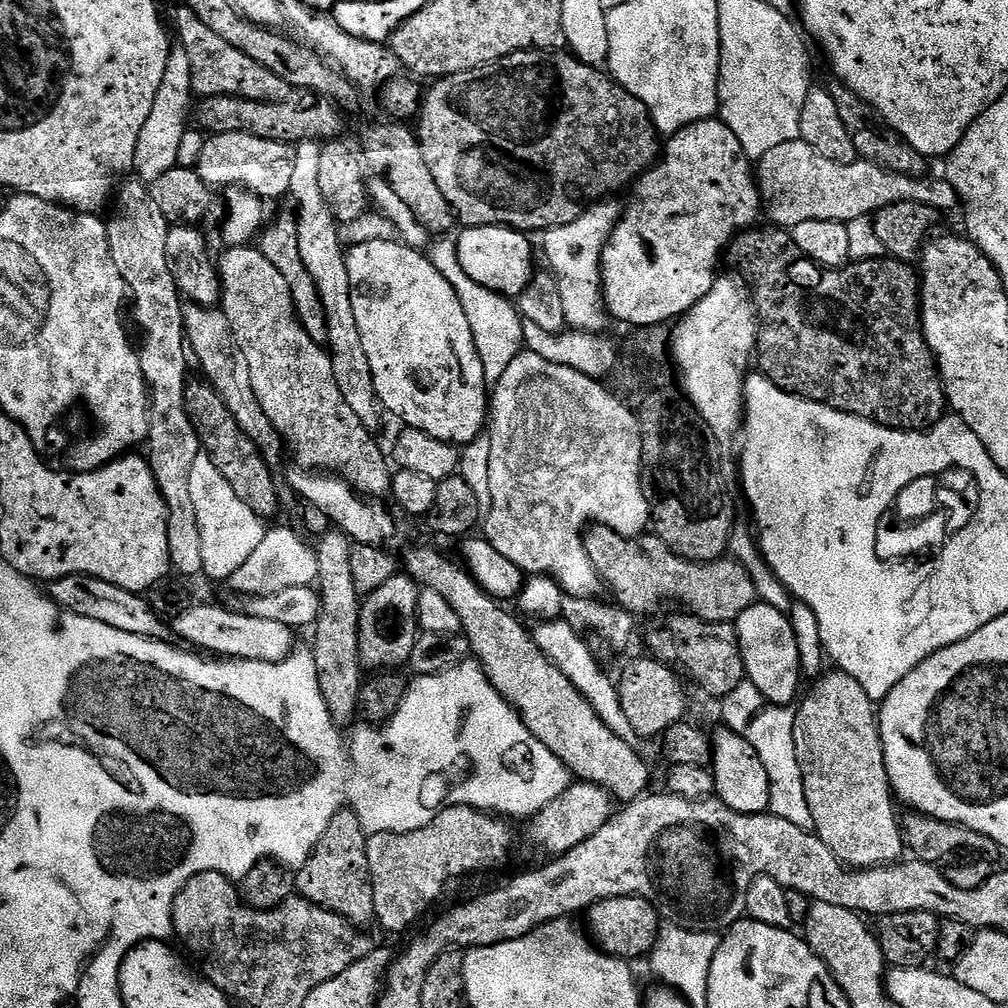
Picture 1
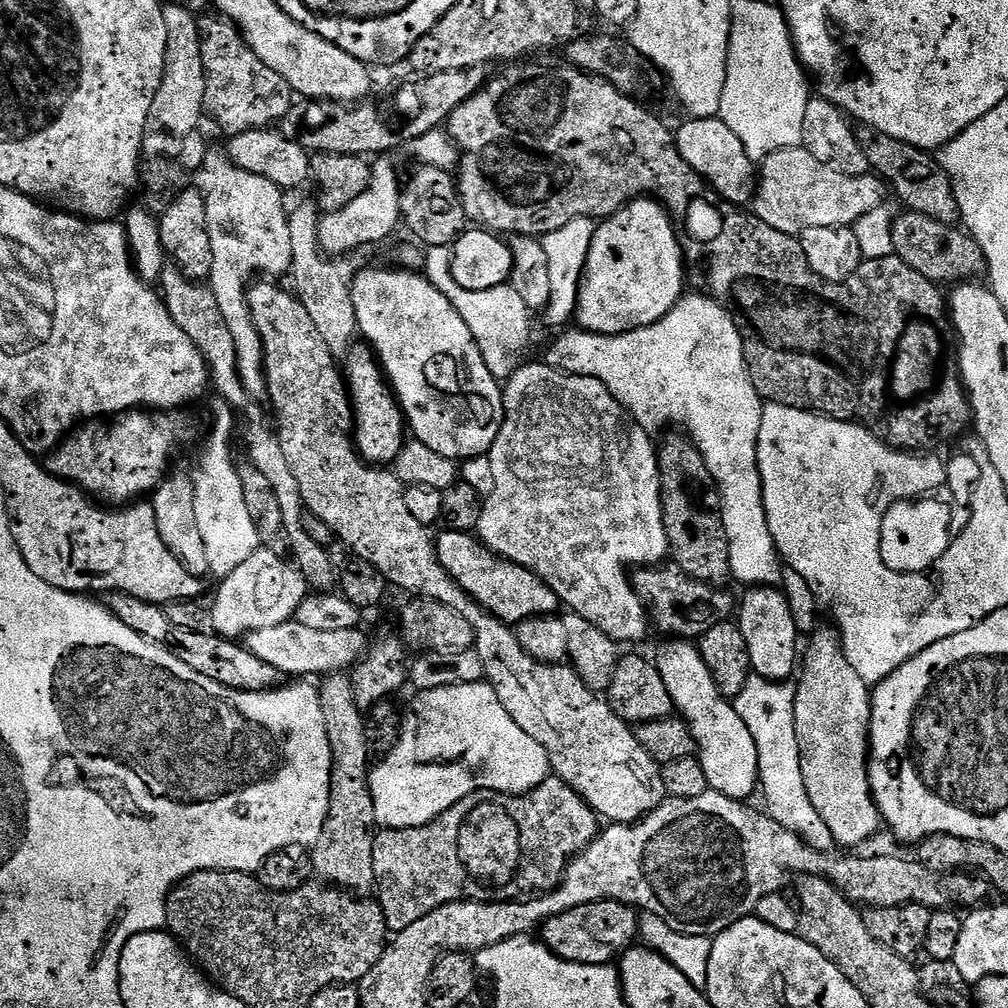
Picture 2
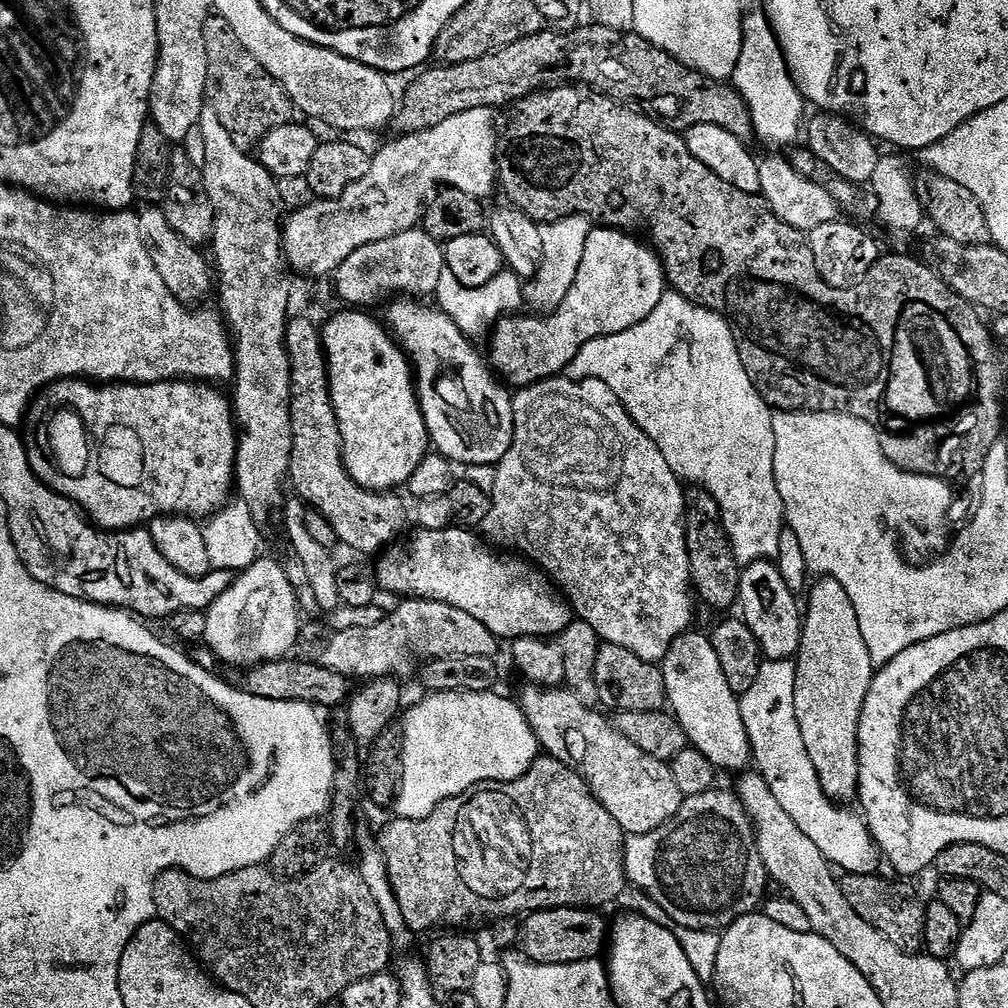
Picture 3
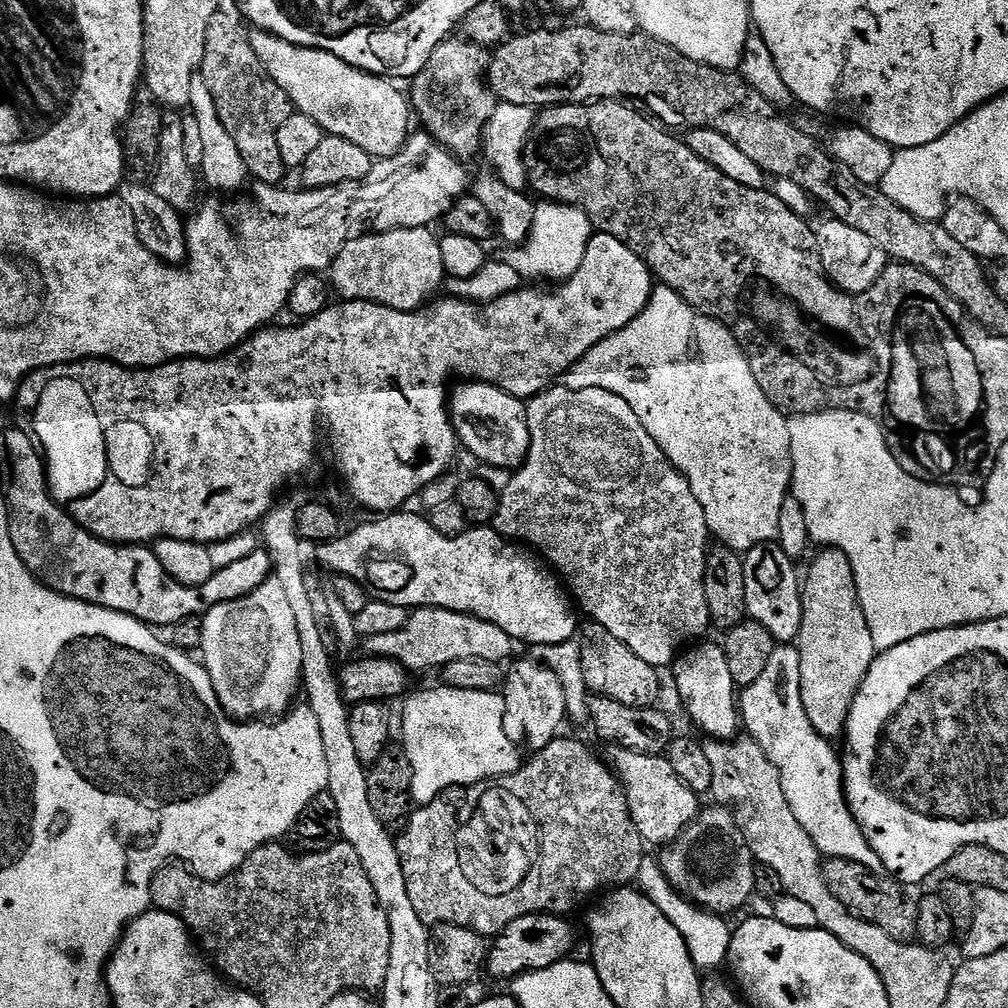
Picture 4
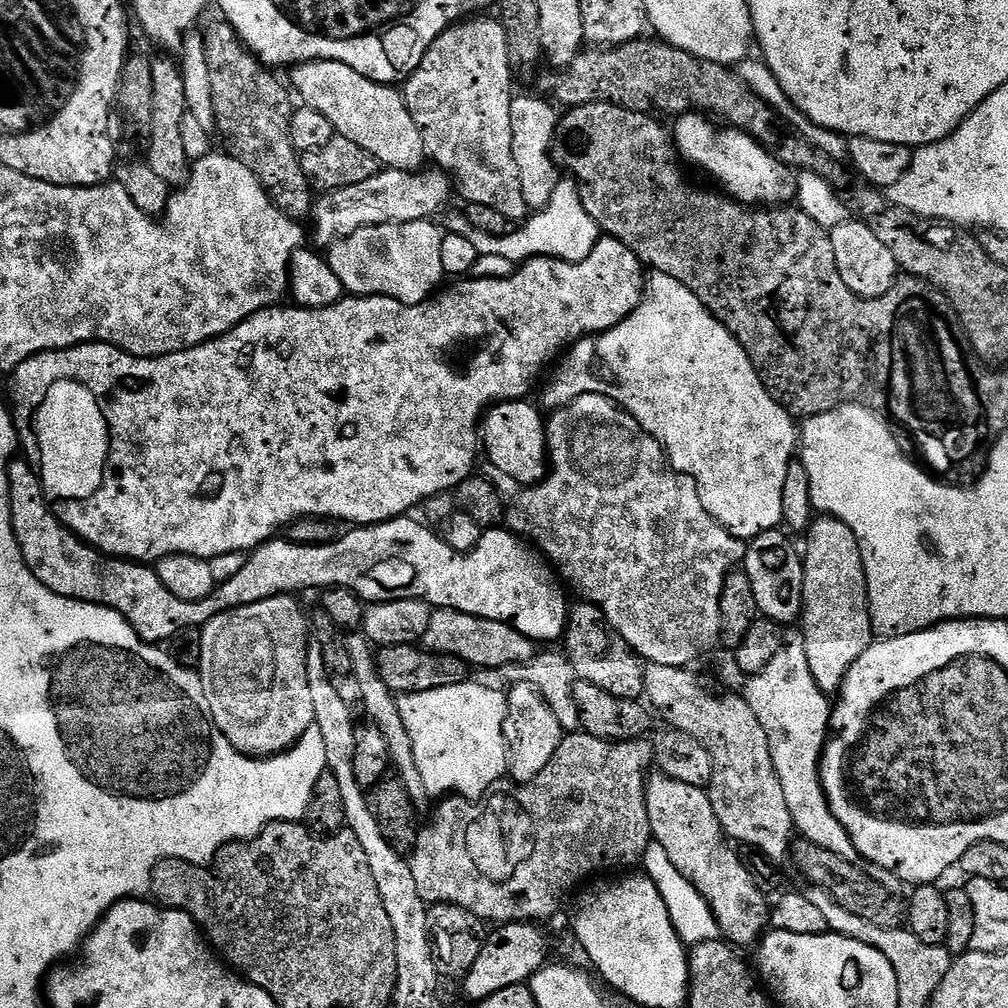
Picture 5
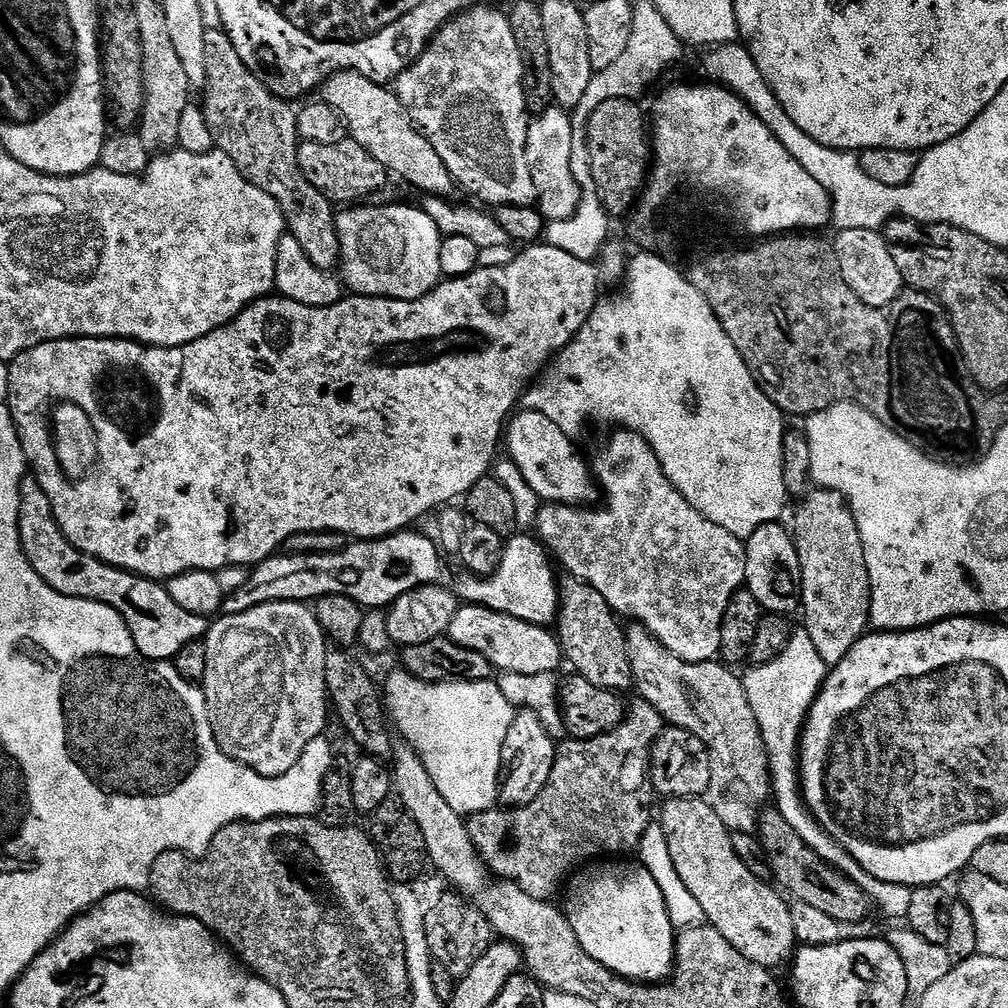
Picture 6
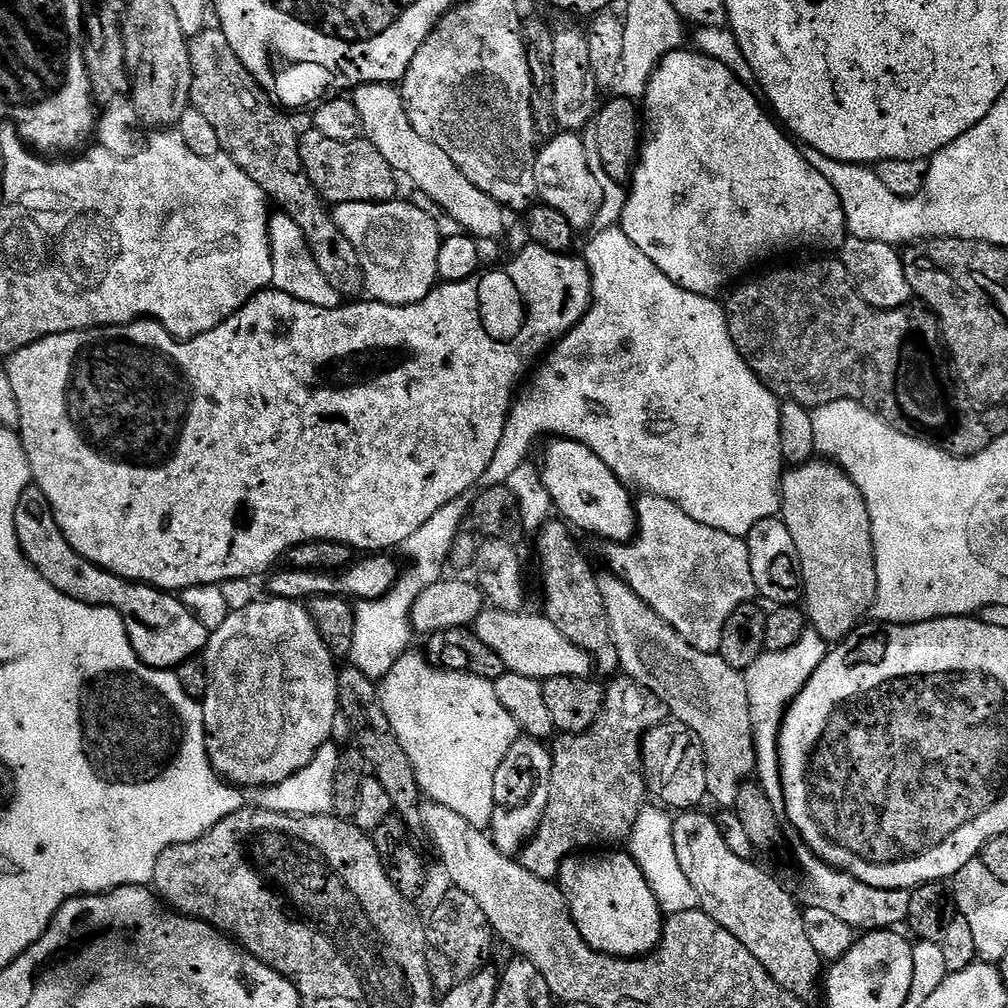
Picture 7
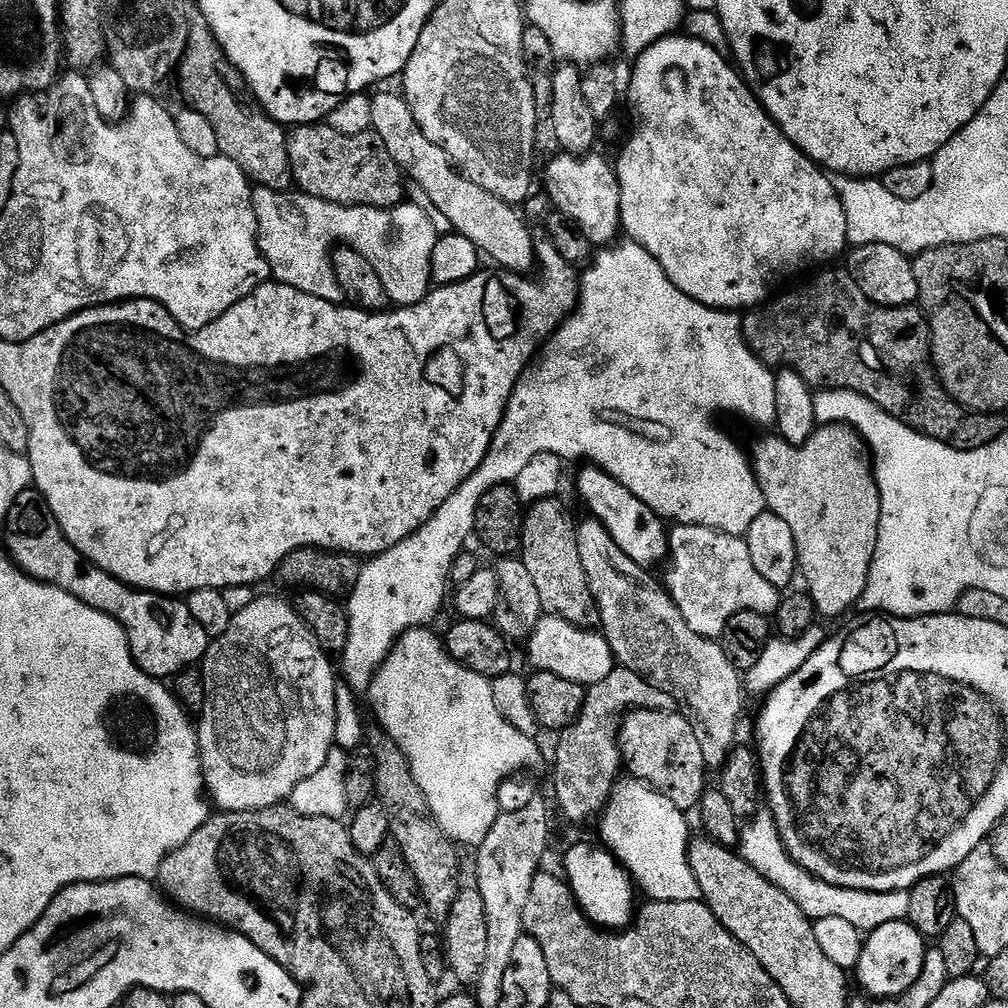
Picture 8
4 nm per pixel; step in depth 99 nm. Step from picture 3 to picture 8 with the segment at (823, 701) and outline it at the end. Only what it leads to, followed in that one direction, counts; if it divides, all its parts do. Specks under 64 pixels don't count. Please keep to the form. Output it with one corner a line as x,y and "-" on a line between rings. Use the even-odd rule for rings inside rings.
846,424
817,427
805,444
791,444
779,434
771,435
750,448
752,468
764,491
767,511
778,514
790,526
790,534
794,534
798,572
808,583
806,591
817,613
821,617
844,616
859,605
866,590
880,529
880,491
868,446
859,432

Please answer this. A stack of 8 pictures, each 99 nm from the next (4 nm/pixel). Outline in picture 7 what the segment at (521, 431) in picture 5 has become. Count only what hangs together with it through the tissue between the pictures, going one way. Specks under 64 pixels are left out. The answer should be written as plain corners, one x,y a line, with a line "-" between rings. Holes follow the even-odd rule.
552,438
545,444
548,445
544,448
544,461
540,464
540,480
553,506
561,512
559,515
573,529
581,528
592,536
601,536
604,542
631,541
638,527
634,496
612,473
610,466
606,466
594,450
576,440

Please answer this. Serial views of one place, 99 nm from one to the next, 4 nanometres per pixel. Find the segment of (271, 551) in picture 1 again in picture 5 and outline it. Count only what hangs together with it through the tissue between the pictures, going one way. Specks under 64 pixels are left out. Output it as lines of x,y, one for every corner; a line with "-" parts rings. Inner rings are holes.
291,595
275,596
250,606
231,608
229,612
215,616
202,629
198,675
202,690
206,690
206,702
210,702
214,726
226,734
230,746
253,758
277,756
279,752
288,751
316,723
310,678
306,676
310,620
292,600
295,599

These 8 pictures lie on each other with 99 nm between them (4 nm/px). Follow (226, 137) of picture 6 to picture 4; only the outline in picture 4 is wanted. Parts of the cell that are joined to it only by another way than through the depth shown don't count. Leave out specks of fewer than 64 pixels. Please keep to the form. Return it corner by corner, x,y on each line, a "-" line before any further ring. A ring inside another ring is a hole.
221,10
214,14
214,18
210,18
210,26
206,30
206,54
200,63
199,75
214,96
218,116
223,126
226,126
227,133
234,138
242,162
248,168
248,176
261,184
280,186
285,183
286,169
282,162
282,150
278,150
278,130
282,130
286,118
294,115
292,101
284,93
282,86
278,86
278,82
274,82
270,74
266,74
262,62
258,62
258,54
254,54
254,46
250,46
249,33
244,32
245,25
241,17
235,11
232,12

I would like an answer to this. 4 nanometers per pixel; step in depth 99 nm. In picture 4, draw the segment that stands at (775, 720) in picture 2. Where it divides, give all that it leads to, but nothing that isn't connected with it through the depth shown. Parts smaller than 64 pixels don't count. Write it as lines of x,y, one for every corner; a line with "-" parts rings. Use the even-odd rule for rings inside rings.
780,644
765,672
754,686
743,689
738,696
738,711
747,735
765,751
766,758
782,778
782,790
786,790
786,802
802,822
806,834
820,849
820,855
834,860
858,862
870,870
870,874
885,875
884,863
866,842
854,814
848,809
844,795
844,766
841,757
832,747
833,741
820,736
806,716
800,693
800,649
792,644

